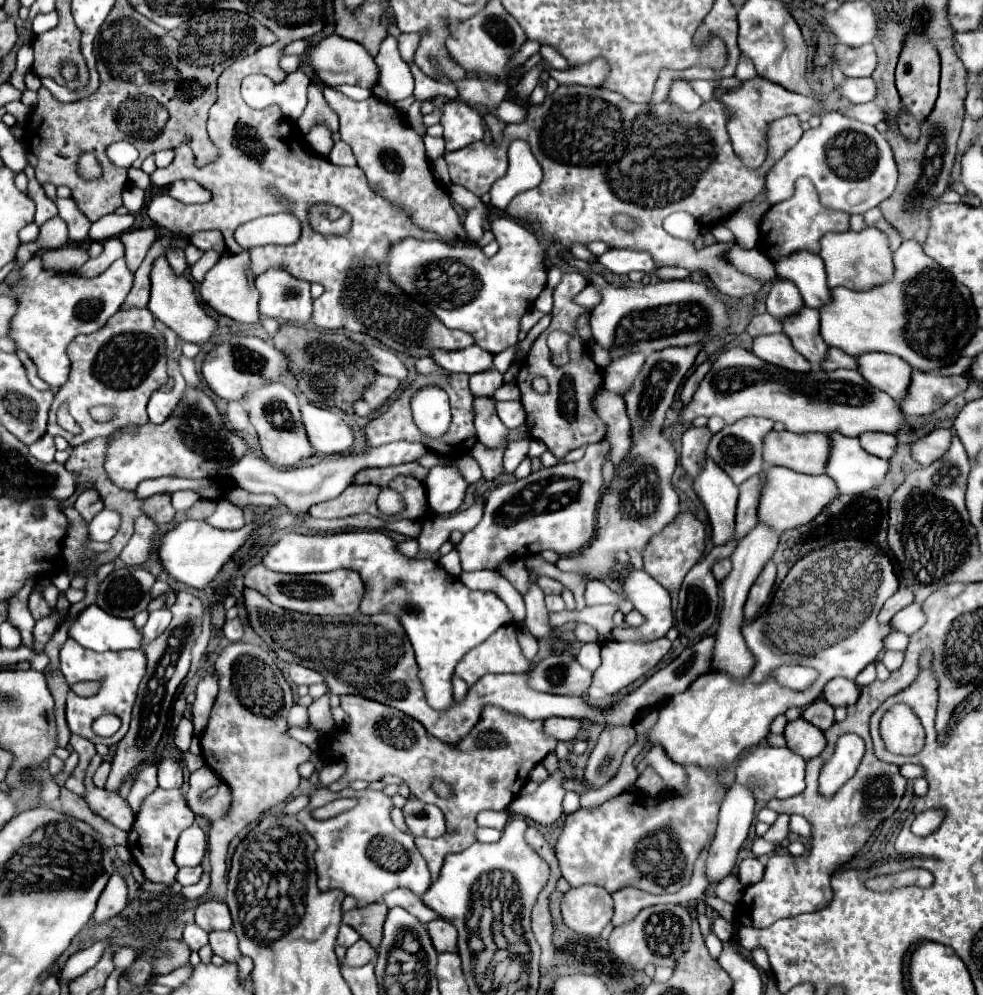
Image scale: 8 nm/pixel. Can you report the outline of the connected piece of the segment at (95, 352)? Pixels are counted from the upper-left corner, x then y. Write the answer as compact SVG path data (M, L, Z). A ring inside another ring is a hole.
M148 308L120 310L116 312L116 316L112 316L112 320L108 320L104 328L100 328L100 332L76 336L68 344L68 358L72 362L70 378L54 396L48 434L62 436L68 442L86 442L90 438L110 436L114 430L126 424L148 424L146 404L150 396L168 382L166 340ZM60 404L68 404L70 414L80 424L82 432L78 436L62 430L56 424L56 410L60 408ZM94 406L110 406L114 410L114 418L110 422L96 422L90 416L90 408Z

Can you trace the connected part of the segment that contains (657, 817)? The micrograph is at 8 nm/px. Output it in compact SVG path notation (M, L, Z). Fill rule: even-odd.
M686 764L684 770L684 794L634 794L642 792L636 788L622 792L598 808L580 808L568 814L556 842L556 858L566 882L570 886L598 884L608 892L632 886L650 894L678 892L688 884L696 858L714 840L718 810L728 786L720 784L722 770L694 764Z

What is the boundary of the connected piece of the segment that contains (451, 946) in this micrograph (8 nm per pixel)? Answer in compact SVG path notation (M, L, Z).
M436 918L428 922L426 928L428 934L432 936L432 944L436 952L456 952L456 928L450 922Z

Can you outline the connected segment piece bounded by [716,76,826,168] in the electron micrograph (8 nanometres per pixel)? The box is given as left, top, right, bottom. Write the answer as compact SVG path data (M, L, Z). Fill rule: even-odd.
M754 76L750 80L744 80L740 82L738 88L734 90L724 90L716 96L716 100L720 104L724 104L726 112L728 112L728 134L732 138L732 144L734 148L738 150L740 158L744 160L744 164L748 168L758 168L764 158L766 158L766 148L764 148L764 138L766 138L766 130L768 130L768 124L776 118L782 118L782 116L788 116L788 114L800 114L804 110L824 110L826 104L824 102L816 102L812 98L806 98L806 96L800 96L800 94L792 94L784 88L780 88L778 84L770 84L768 80L760 78L760 76Z

